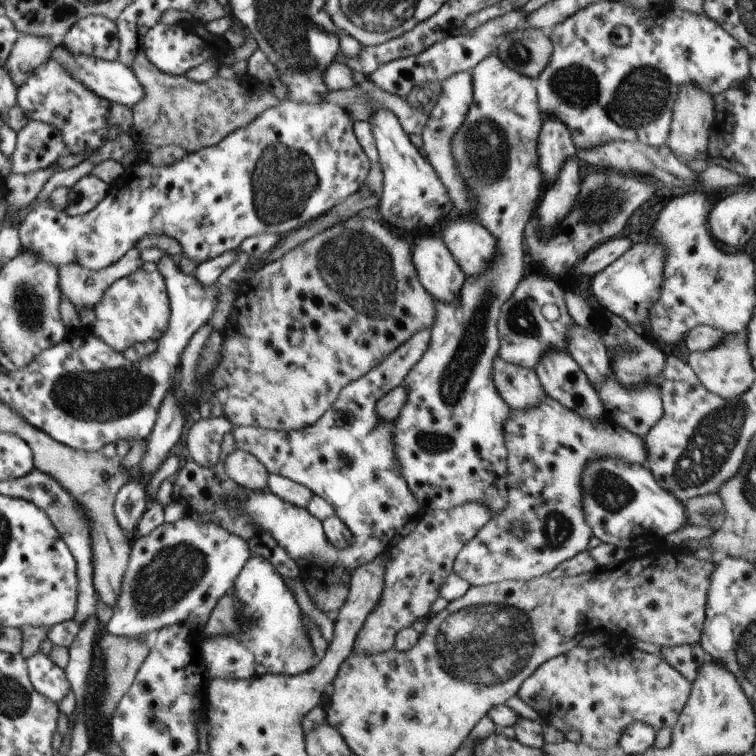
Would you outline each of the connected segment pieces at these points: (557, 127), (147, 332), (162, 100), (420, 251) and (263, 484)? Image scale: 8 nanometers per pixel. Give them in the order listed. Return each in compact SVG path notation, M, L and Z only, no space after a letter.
M550 115L543 120L537 139L539 166L545 182L556 181L560 168L569 159L577 159L577 150L572 134L563 120Z
M139 269L137 272L116 280L108 289L103 292L102 299L92 308L95 320L90 326L93 334L99 337L105 344L108 344L114 351L123 354L126 348L137 343L156 342L163 336L169 324L170 304L167 296L167 289L163 277L156 271L146 272Z
M143 51L134 58L131 63L131 70L135 73L145 91L144 99L132 108L133 135L137 141L144 141L149 148L178 145L185 149L187 153L192 153L200 151L202 148L215 146L221 143L229 133L251 124L262 112L280 102L272 93L264 90L258 84L258 80L254 80L254 78L248 78L250 80L248 90L244 90L242 84L236 78L226 79L217 75L209 82L198 83L188 79L186 75L166 75L149 63Z
M424 231L422 236L412 239L411 262L414 266L420 285L436 300L444 303L459 301L459 293L466 276L458 267L456 260L450 254L450 250L444 245L442 239L433 236L432 232Z
M236 449L223 464L225 474L236 484L252 491L264 491L267 488L269 473L254 455Z

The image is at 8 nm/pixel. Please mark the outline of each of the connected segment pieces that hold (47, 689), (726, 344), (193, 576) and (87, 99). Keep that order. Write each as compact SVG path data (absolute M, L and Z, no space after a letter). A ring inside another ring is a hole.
M40 651L25 659L32 687L45 698L58 704L71 690L65 670L59 668Z
M744 333L727 335L725 340L721 340L721 344L712 351L694 352L687 356L687 359L687 364L696 374L703 388L724 400L735 398L740 394L744 395L744 392L747 392L755 382L755 369L751 364Z
M183 516L177 522L166 523L152 530L147 536L131 539L131 554L123 577L123 584L116 605L112 607L110 622L101 628L112 635L144 641L155 631L183 623L188 629L205 629L216 604L233 590L234 580L252 557L248 544L238 536L224 531L211 521L195 521Z
M52 58L38 66L17 88L17 106L24 111L28 121L39 121L55 127L62 136L68 155L85 155L88 158L98 154L98 150L108 141L111 104L69 75Z

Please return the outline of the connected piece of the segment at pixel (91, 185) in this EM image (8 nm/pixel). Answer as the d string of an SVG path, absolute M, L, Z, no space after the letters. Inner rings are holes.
M84 176L69 188L68 203L63 212L70 217L83 216L91 212L107 195L109 186L96 176Z

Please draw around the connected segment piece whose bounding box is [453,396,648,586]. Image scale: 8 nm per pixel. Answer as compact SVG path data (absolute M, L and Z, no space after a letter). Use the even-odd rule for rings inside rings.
M546 396L543 402L537 407L529 409L528 411L514 411L509 410L508 421L505 421L504 426L504 437L506 438L506 446L508 446L508 458L507 458L507 484L512 484L508 486L506 496L506 505L504 512L496 514L494 518L486 524L477 534L475 538L472 538L467 544L464 544L464 547L461 549L461 552L458 552L456 556L453 572L460 576L463 580L466 580L467 585L488 585L491 583L500 583L503 581L528 581L531 579L539 578L545 573L550 573L554 571L554 568L557 568L562 562L577 556L580 552L587 551L588 543L593 537L591 534L590 526L586 523L584 510L583 510L583 488L581 486L580 480L583 480L583 473L586 469L586 466L593 461L598 461L601 459L615 459L622 460L627 464L640 464L642 466L646 465L648 459L648 452L645 446L645 438L637 436L636 434L631 434L628 430L625 430L623 427L620 427L618 424L612 423L610 421L595 421L594 419L584 419L582 416L579 416L576 412L569 410L559 404L556 400L553 400L551 397ZM522 521L525 525L528 526L528 531L523 539L516 538L510 532L510 524L512 522Z

